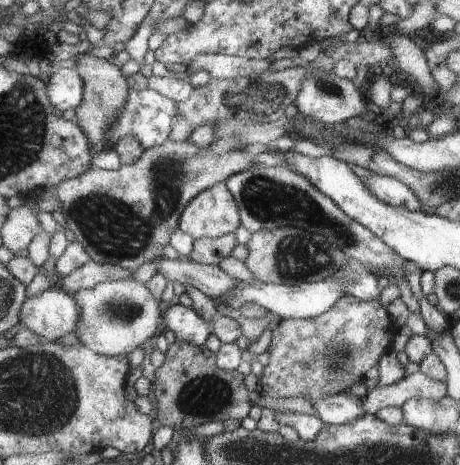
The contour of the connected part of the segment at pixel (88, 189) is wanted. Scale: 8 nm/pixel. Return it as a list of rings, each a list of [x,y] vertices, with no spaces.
[[[187,139],[181,142],[167,140],[163,146],[145,150],[135,164],[120,165],[116,170],[92,168],[77,178],[51,186],[49,190],[57,193],[57,198],[61,200],[59,212],[63,214],[67,228],[75,234],[76,243],[89,253],[91,259],[137,270],[143,264],[163,256],[163,250],[179,229],[181,215],[191,200],[199,196],[201,191],[256,167],[257,160],[253,157],[247,152],[217,154],[213,148],[201,148]]]

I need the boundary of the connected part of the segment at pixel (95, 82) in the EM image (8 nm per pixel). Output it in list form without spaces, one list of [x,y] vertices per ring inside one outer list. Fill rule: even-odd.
[[[91,50],[85,54],[77,54],[74,59],[74,69],[77,70],[79,76],[83,77],[83,80],[86,80],[83,102],[75,109],[77,123],[91,138],[91,148],[94,152],[104,152],[109,146],[111,130],[115,128],[115,124],[118,124],[121,118],[119,114],[123,114],[127,106],[130,83],[114,60],[96,57],[92,55]]]

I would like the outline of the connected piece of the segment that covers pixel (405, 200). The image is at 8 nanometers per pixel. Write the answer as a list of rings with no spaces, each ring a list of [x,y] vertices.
[[[375,173],[375,178],[364,178],[365,184],[375,192],[385,204],[419,211],[423,203],[407,184],[400,180]]]

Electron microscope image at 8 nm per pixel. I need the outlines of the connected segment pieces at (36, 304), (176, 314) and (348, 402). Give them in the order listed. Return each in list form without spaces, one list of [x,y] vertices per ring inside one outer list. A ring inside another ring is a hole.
[[[52,286],[27,298],[23,304],[20,326],[42,336],[43,341],[55,341],[77,330],[81,305],[61,288]]]
[[[174,301],[165,309],[162,315],[163,328],[171,330],[176,339],[203,347],[207,338],[214,333],[214,323],[207,322],[192,307]]]
[[[333,395],[321,400],[314,400],[314,407],[318,415],[326,424],[355,424],[363,416],[371,414],[363,408],[365,397],[359,398],[351,395]]]

